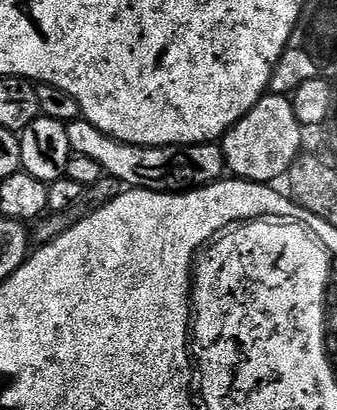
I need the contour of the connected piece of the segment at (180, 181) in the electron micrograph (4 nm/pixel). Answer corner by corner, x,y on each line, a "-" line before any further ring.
82,118
67,125
69,146
72,153
85,158
94,158
104,173
117,178
128,189
141,192
189,192
193,188
204,188
224,179
228,175
222,143
174,144
173,146
137,146
123,144
117,138
97,130

